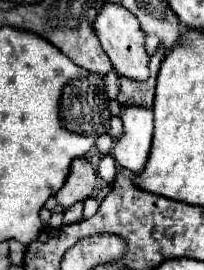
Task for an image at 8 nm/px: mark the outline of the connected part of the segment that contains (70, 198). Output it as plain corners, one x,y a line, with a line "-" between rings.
78,157
70,165
70,173
68,173
66,183
56,193
56,201
64,209
68,209
78,201
86,201
92,195
94,185
96,185
96,171
92,169
92,165
84,157

